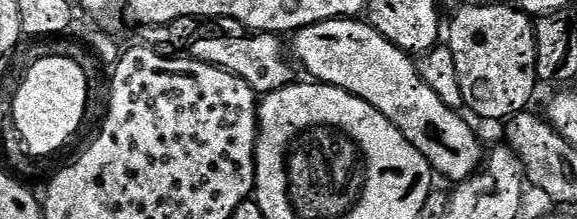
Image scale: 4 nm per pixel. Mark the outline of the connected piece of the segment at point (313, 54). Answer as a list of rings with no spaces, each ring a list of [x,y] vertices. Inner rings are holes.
[[[336,19],[306,25],[294,34],[293,40],[296,57],[294,60],[299,60],[307,68],[307,73],[311,76],[308,78],[324,85],[335,85],[346,93],[365,99],[373,108],[381,111],[381,115],[394,123],[401,135],[405,135],[405,139],[409,139],[409,143],[413,143],[413,147],[417,147],[417,151],[425,155],[425,159],[438,176],[440,173],[441,176],[448,177],[451,183],[458,183],[479,172],[485,160],[485,148],[483,149],[482,143],[479,142],[478,135],[471,130],[470,123],[462,117],[464,114],[441,103],[437,91],[433,91],[433,87],[429,87],[421,79],[416,62],[393,43],[389,43],[389,39],[382,37],[366,20]]]

